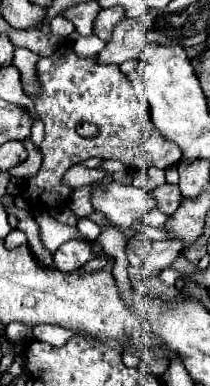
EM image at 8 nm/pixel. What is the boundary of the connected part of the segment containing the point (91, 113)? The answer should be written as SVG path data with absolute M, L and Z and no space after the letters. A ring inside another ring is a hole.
M64 42L62 46L58 46L54 50L54 54L38 56L36 84L40 86L40 94L30 96L30 98L34 102L36 112L42 116L42 122L46 124L46 138L38 146L38 152L42 154L42 166L34 176L24 178L24 186L22 186L22 190L28 194L28 204L30 204L32 210L62 208L74 192L72 186L62 182L62 176L66 174L68 168L72 168L74 164L80 164L88 158L94 158L94 156L96 158L114 158L114 160L120 160L120 162L124 162L124 164L128 164L136 170L146 170L146 168L152 168L152 166L168 168L170 164L176 164L180 160L180 148L166 142L164 138L160 138L160 132L152 126L150 106L142 104L142 100L136 96L136 90L134 90L132 82L126 78L126 74L122 74L120 66L98 64L96 56L82 58L74 52L70 42ZM78 122L96 124L98 126L96 138L78 136L78 132L76 132Z

